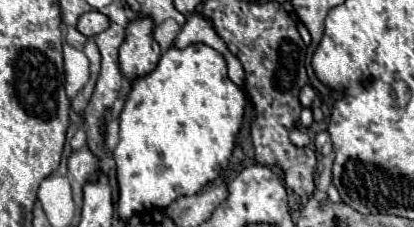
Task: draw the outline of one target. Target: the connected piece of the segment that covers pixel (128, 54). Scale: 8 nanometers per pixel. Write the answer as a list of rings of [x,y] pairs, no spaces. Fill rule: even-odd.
[[[140,19],[128,25],[128,37],[120,47],[120,71],[128,81],[146,77],[160,61],[160,47],[152,37],[152,21]]]

